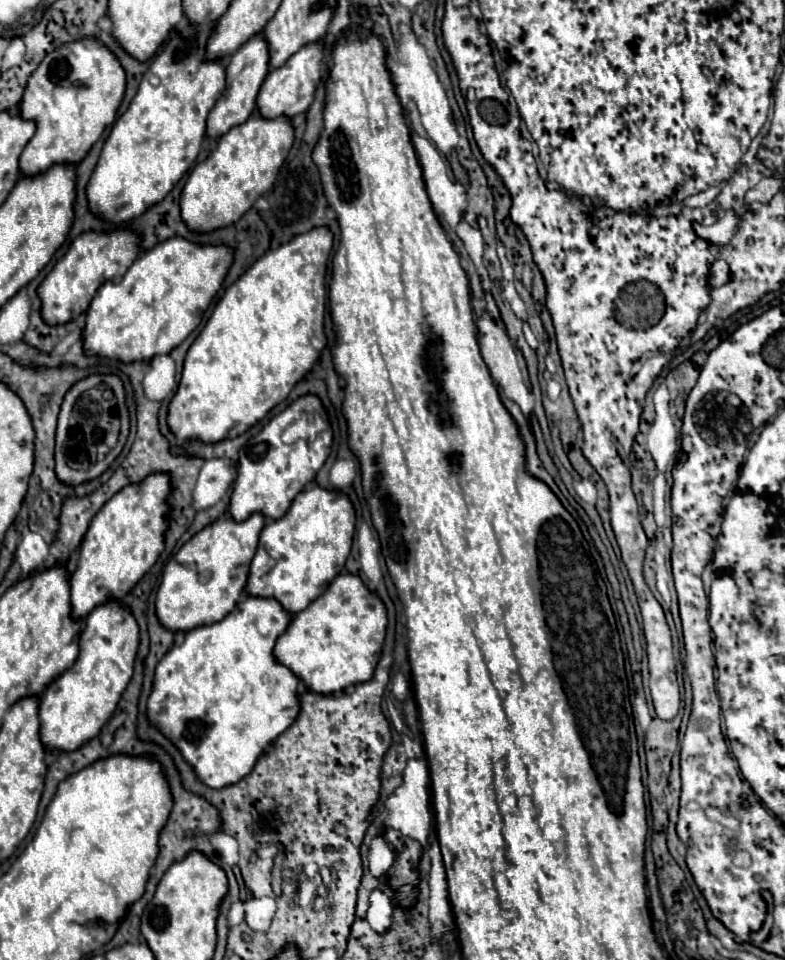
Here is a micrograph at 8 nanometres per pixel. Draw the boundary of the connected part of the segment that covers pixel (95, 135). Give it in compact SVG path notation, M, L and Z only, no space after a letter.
M82 39L74 43L60 45L52 53L48 53L40 67L30 75L26 91L20 101L20 115L22 119L32 119L36 123L36 135L32 141L24 147L20 155L20 175L22 177L36 177L44 171L48 171L54 163L80 163L90 147L100 139L104 129L116 121L118 105L124 97L126 89L126 77L124 69L118 63L118 59L96 39Z

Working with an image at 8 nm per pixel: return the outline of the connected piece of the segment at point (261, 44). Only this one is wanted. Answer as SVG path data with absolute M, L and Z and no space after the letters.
M254 35L246 41L226 63L226 89L218 99L216 107L210 111L206 121L206 135L212 139L220 139L220 135L228 133L232 127L244 123L256 109L256 93L270 71L268 63L268 45L262 35Z

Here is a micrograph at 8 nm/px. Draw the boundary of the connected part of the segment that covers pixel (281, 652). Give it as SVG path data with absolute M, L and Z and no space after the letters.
M340 573L316 601L292 617L292 623L276 641L274 655L276 661L288 667L310 691L332 695L332 691L342 691L348 685L372 679L384 635L384 603L364 587L360 577Z

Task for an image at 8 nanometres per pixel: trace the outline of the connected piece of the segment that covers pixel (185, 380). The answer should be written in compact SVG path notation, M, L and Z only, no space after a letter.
M316 227L274 251L270 249L224 291L224 297L186 353L178 391L168 405L166 423L176 439L218 443L242 435L272 407L282 403L294 385L314 367L320 351L326 347L324 275L330 249L332 233L326 227Z

